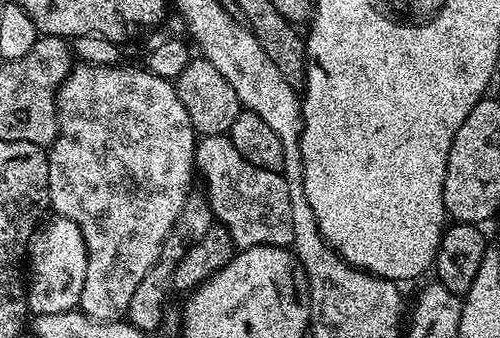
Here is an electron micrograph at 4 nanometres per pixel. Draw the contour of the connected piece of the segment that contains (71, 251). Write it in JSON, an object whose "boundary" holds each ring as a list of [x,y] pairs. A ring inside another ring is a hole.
{"boundary":[[[60,215],[49,217],[30,240],[29,260],[30,268],[28,270],[27,267],[26,270],[26,296],[31,315],[53,315],[79,307],[88,263],[88,250],[85,248],[85,238],[80,226]]]}

